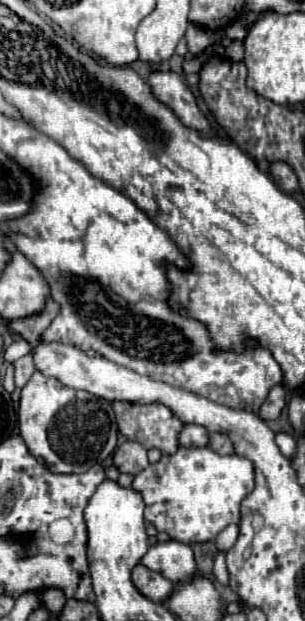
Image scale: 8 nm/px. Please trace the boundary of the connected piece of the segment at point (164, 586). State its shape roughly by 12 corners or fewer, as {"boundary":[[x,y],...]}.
{"boundary":[[144,565],[132,569],[132,583],[154,603],[172,593],[172,581]]}

